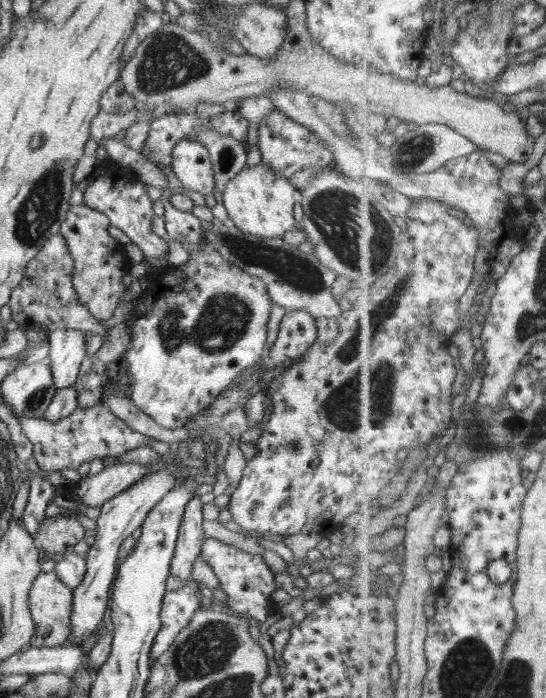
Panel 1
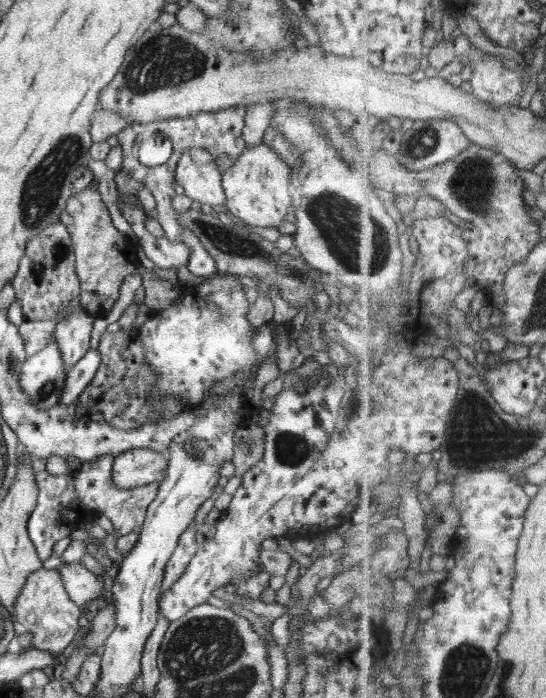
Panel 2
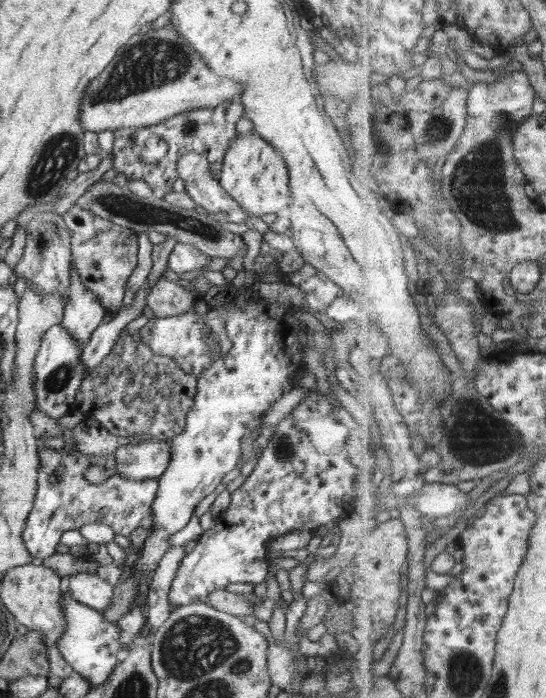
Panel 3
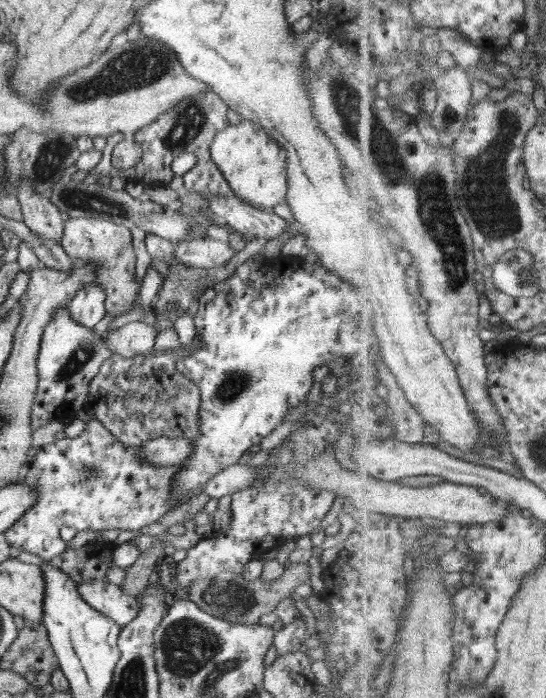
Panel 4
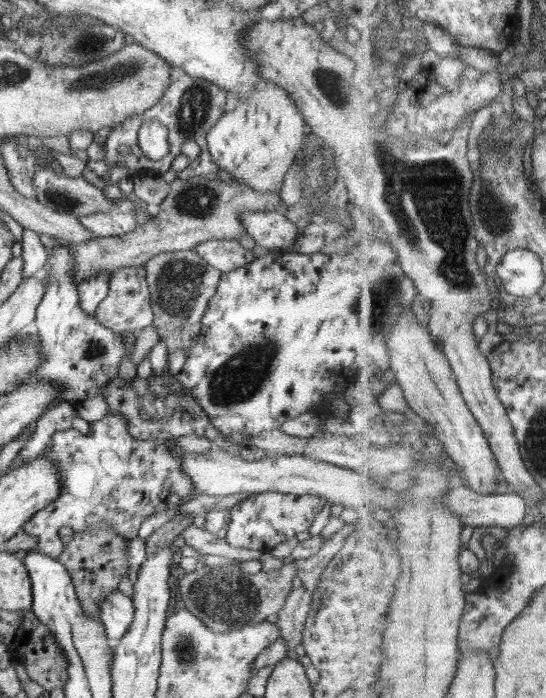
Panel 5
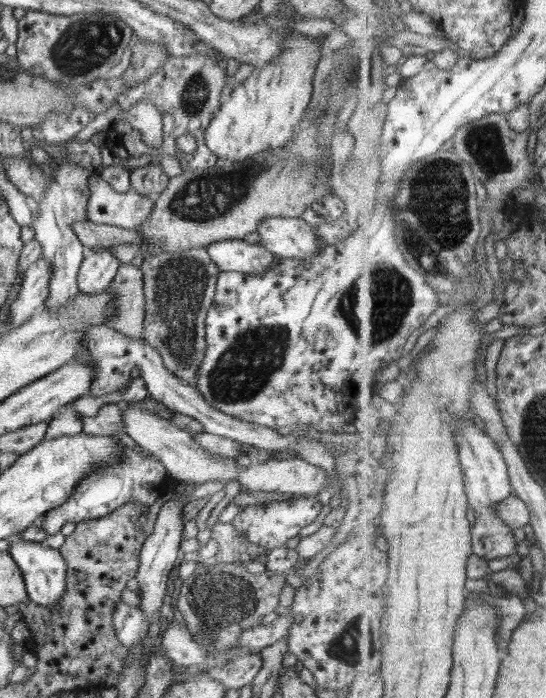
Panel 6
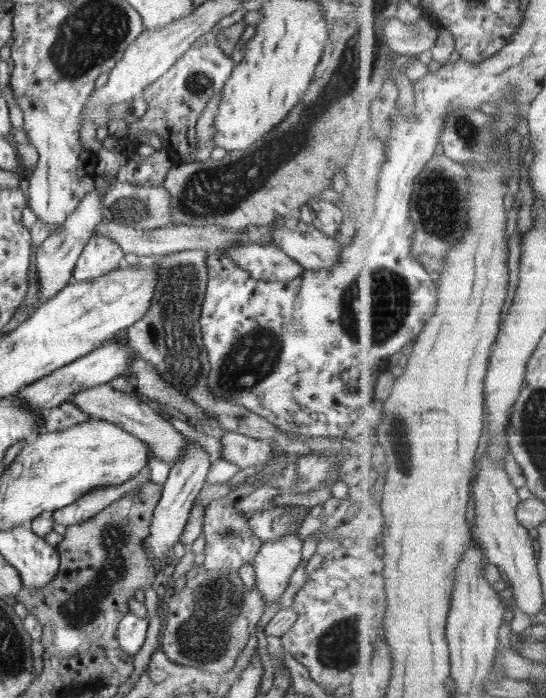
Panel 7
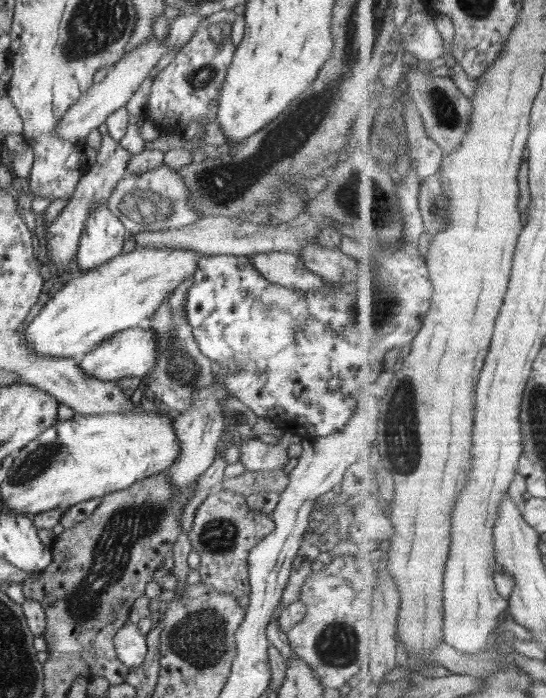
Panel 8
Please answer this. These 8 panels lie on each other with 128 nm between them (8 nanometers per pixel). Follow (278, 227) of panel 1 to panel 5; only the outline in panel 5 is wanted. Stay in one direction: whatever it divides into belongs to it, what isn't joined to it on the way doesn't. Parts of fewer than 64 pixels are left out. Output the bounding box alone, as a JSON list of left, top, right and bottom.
[206,81,308,193]

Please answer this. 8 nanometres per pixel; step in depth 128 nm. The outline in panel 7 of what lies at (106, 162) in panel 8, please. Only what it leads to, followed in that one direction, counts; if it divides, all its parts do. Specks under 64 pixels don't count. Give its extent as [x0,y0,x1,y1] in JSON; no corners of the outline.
[36,180,109,300]

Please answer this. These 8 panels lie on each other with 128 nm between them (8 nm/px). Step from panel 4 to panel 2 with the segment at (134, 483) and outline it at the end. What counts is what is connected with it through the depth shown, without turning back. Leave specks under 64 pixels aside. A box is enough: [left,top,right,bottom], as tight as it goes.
[27,455,160,561]

